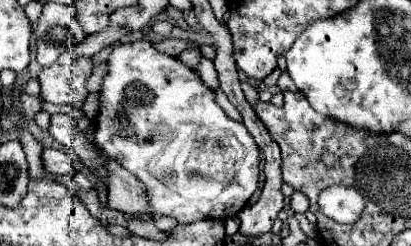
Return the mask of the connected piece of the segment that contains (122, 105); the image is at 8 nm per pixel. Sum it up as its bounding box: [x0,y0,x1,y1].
[95,41,259,223]

